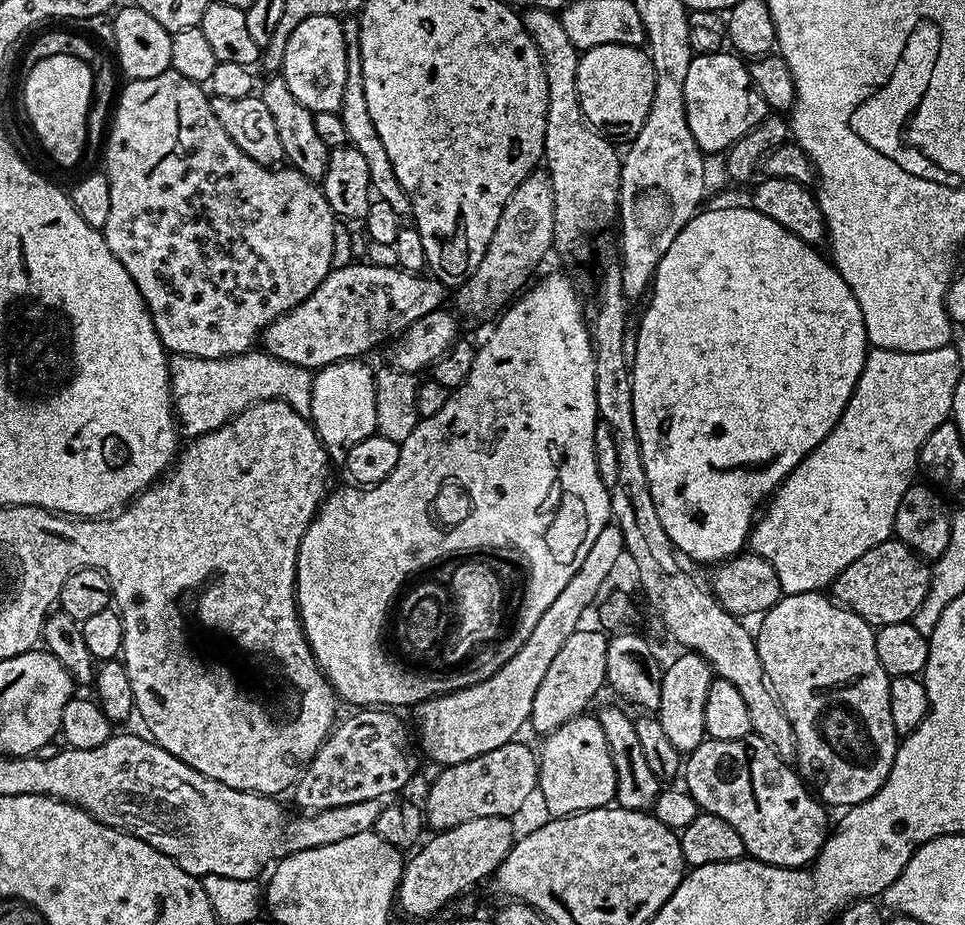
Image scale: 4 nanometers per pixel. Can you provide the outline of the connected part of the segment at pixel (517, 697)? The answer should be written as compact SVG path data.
M610 522L598 534L597 541L590 548L590 553L587 554L585 562L582 562L578 573L574 574L574 578L570 580L569 585L562 590L561 594L558 594L553 605L546 610L546 613L542 614L538 620L538 625L534 626L534 631L526 640L524 647L518 650L514 658L505 666L502 666L502 669L498 670L493 678L488 678L485 682L480 682L476 686L423 700L420 704L415 705L416 726L420 734L418 744L421 751L424 750L432 761L440 764L439 767L445 768L450 765L457 765L458 762L469 761L470 758L477 757L478 754L488 753L490 750L497 749L498 746L511 743L519 726L524 724L526 720L531 719L534 696L537 693L538 686L542 684L551 663L554 662L554 657L558 655L559 650L562 650L562 646L569 636L579 631L583 623L581 620L586 606L597 601L597 598L601 595L600 590L604 580L611 574L620 558L623 558L624 553L622 530L615 522Z

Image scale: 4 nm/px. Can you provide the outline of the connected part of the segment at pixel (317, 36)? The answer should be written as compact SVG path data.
M334 16L306 18L294 26L284 51L282 75L286 86L306 106L317 112L339 112L342 90L346 90L348 73L348 47L344 37L344 25Z

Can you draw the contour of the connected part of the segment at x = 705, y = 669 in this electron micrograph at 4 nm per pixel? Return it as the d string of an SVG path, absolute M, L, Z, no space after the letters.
M683 651L670 666L664 668L662 680L662 697L656 715L662 722L662 728L670 737L670 742L681 754L698 750L706 739L705 706L706 696L714 679L714 673L704 658L696 652Z

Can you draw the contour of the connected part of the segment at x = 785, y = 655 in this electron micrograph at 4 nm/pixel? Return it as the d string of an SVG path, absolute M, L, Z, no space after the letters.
M807 592L806 594L794 594L793 596L781 595L779 602L769 612L763 613L759 621L760 629L755 629L756 649L758 658L762 658L764 672L768 675L773 692L777 700L784 708L784 712L790 718L790 726L794 726L794 738L796 739L796 759L801 773L813 768L820 775L821 786L818 796L825 805L847 810L854 804L866 802L886 782L890 774L890 766L894 766L894 754L898 737L894 730L894 722L890 718L890 690L888 689L889 677L886 670L882 670L882 662L878 662L878 650L876 649L876 632L873 625L866 623L858 614L854 614L848 608L841 608L835 600L820 592Z

